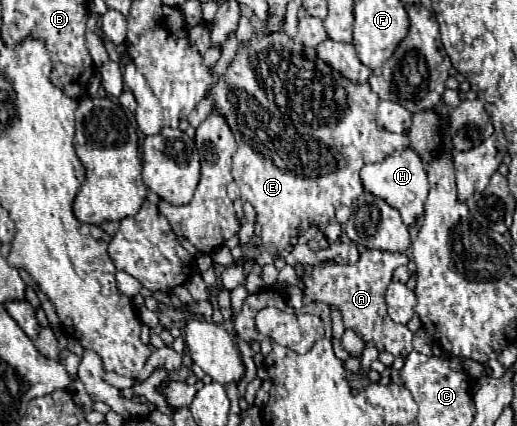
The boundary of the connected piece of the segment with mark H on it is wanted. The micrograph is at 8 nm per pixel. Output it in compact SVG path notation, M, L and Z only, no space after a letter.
M403 149L403 151L395 151L389 157L385 157L379 163L367 163L361 169L361 181L365 185L367 191L371 191L375 197L385 199L391 207L395 207L405 225L411 225L421 213L423 213L423 203L427 199L427 171L423 161L419 159L419 155L413 149Z

